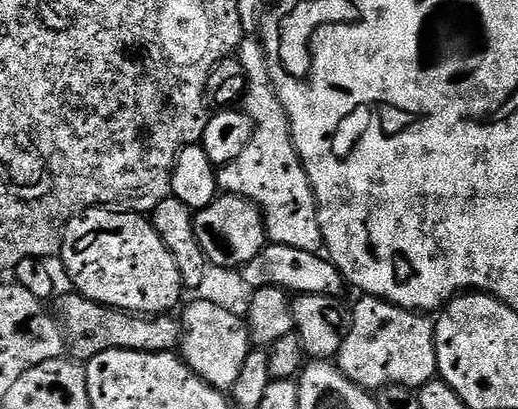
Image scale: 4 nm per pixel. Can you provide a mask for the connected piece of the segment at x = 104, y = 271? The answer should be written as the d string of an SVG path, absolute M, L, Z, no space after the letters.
M88 207L65 227L61 236L60 259L73 282L72 290L105 307L156 317L172 312L172 307L181 299L183 280L175 257L167 249L167 245L163 245L163 237L159 237L152 222L144 214L135 211Z

